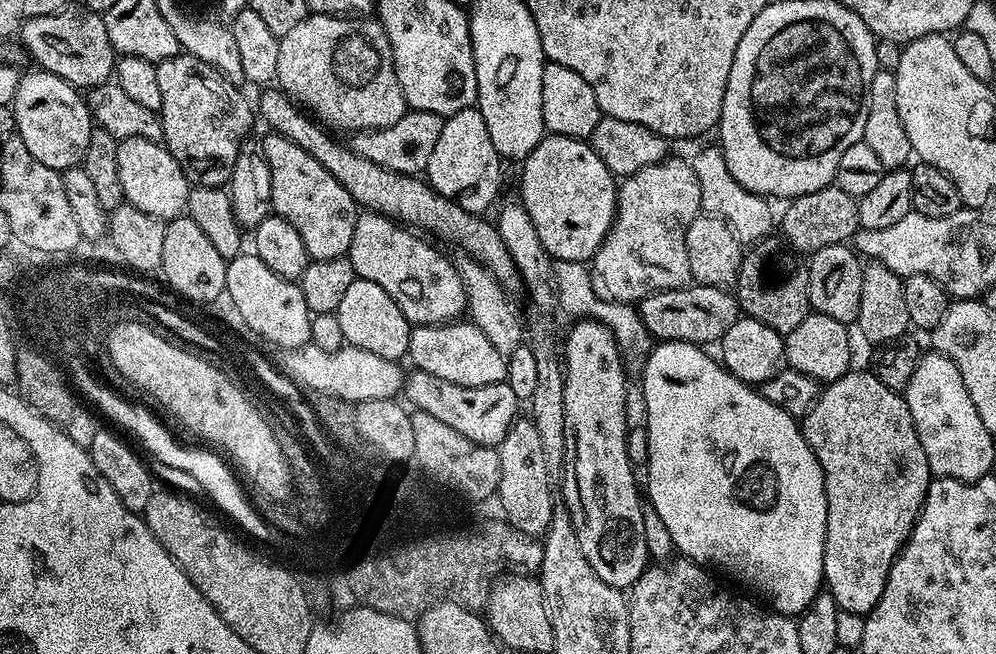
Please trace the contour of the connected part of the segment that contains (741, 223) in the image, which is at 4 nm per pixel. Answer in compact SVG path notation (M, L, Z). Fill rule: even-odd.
M719 147L704 148L696 157L690 160L694 175L698 178L698 190L700 191L700 207L707 215L722 218L730 226L734 238L738 238L741 246L751 246L760 243L774 228L774 216L772 220L772 208L765 197L754 194L738 182L734 182L734 174L726 166L726 158Z

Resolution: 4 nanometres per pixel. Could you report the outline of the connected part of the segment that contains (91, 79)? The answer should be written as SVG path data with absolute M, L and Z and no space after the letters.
M65 6L54 14L42 14L38 18L30 18L21 26L18 40L30 60L36 63L33 65L50 74L58 74L58 78L74 85L77 90L97 88L99 84L107 84L113 79L118 53L112 48L110 34L106 34L106 22L99 12L91 12L89 8L83 6L77 8Z

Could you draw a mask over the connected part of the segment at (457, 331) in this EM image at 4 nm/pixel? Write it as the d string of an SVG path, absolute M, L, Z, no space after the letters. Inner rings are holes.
M449 322L446 324L422 324L413 327L410 334L410 346L407 359L413 360L415 367L426 374L434 374L434 378L442 378L445 382L454 382L454 386L490 386L491 384L505 383L507 359L493 344L486 339L486 334L478 330L471 322Z

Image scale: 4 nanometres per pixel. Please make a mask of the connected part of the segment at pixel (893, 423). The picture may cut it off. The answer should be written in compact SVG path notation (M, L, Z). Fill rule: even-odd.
M849 370L842 378L833 380L821 391L816 404L802 417L802 431L810 450L818 458L818 466L822 466L824 475L824 485L826 486L826 538L824 539L824 584L826 592L832 596L839 611L853 612L859 616L865 617L882 598L882 590L886 590L886 578L892 569L892 563L895 562L900 551L904 549L904 544L916 524L918 514L924 505L924 499L928 493L928 485L932 483L934 477L930 466L926 462L926 450L922 450L922 442L918 442L918 434L914 430L914 418L910 418L910 410L906 406L903 395L878 382L878 378L871 370L856 372Z

